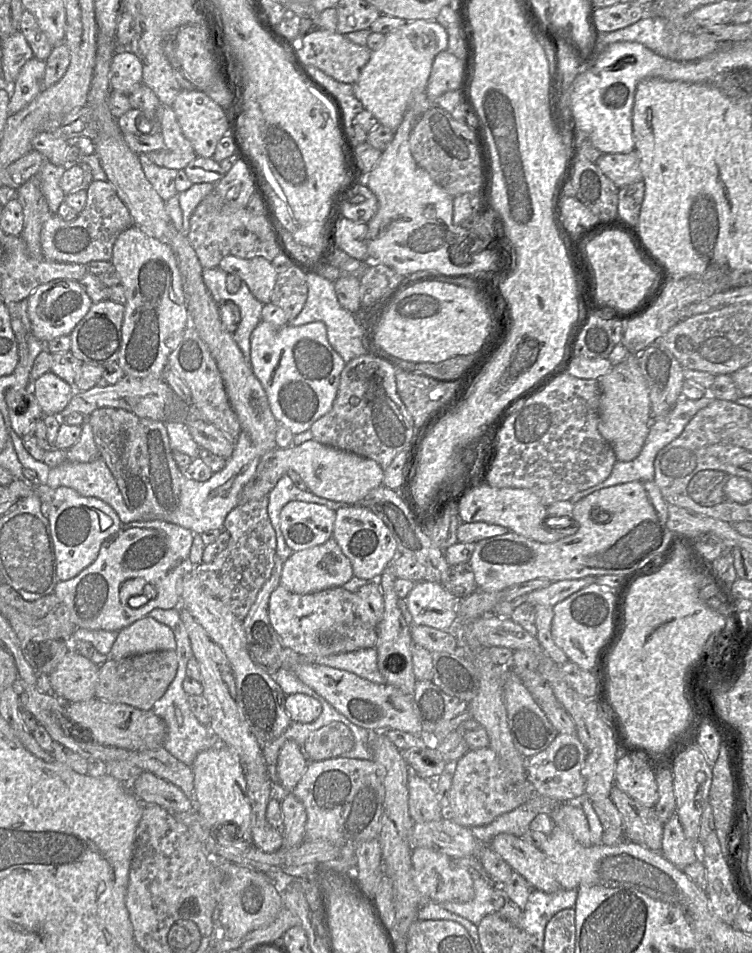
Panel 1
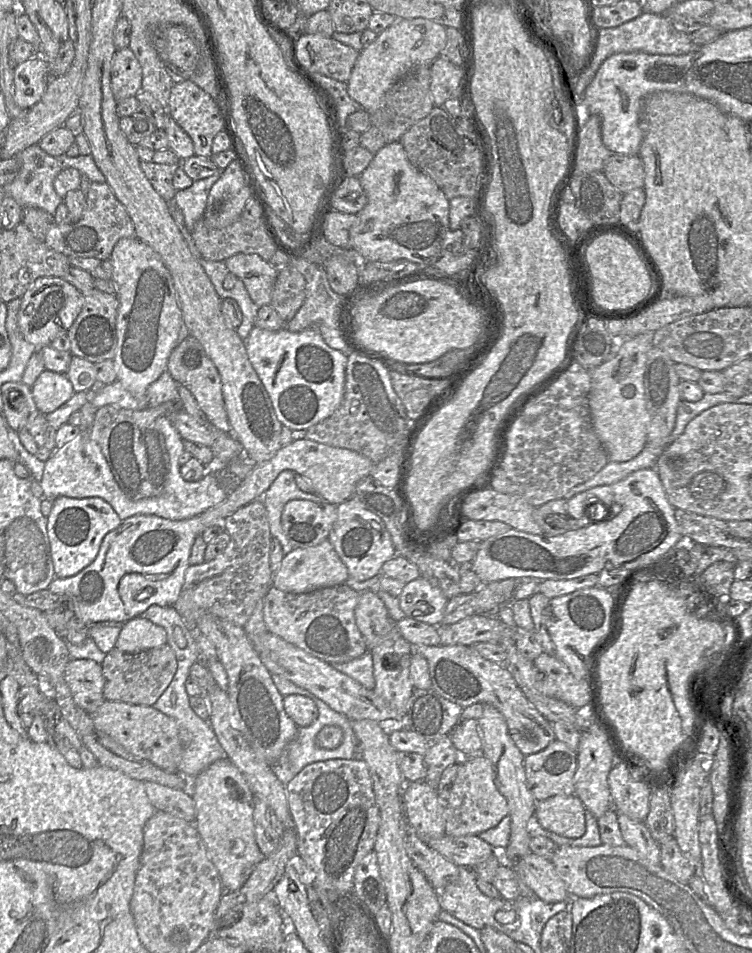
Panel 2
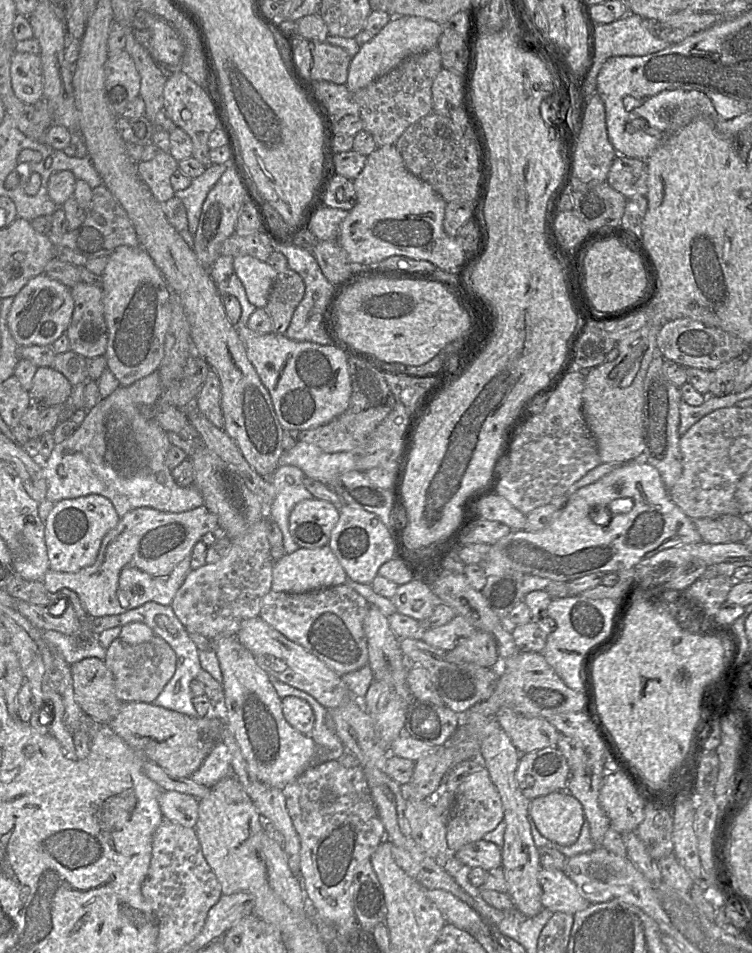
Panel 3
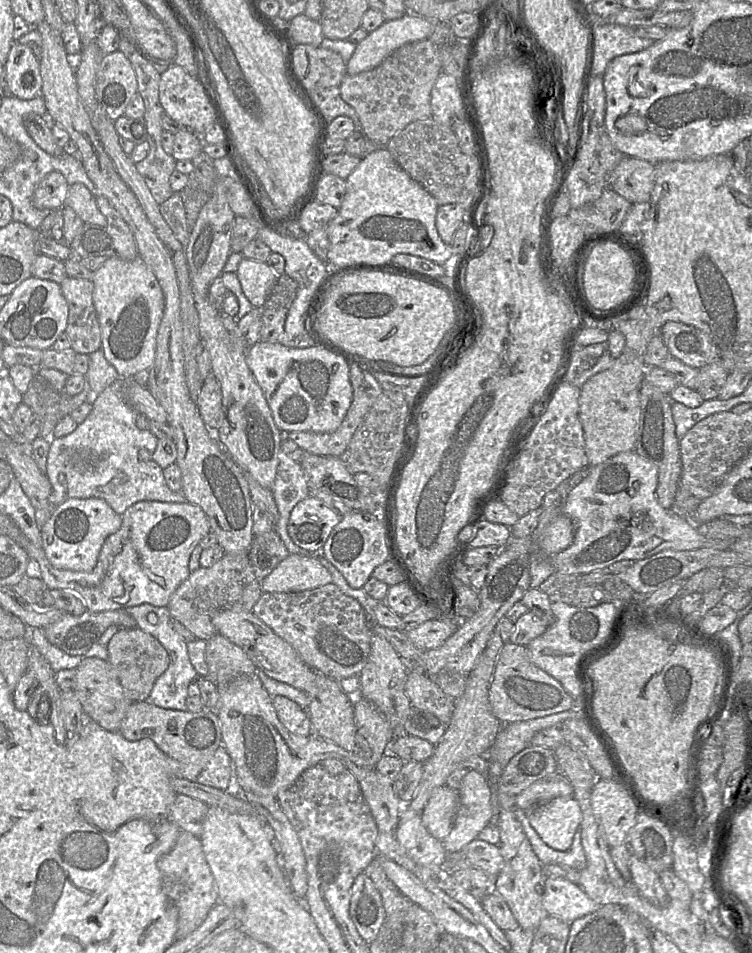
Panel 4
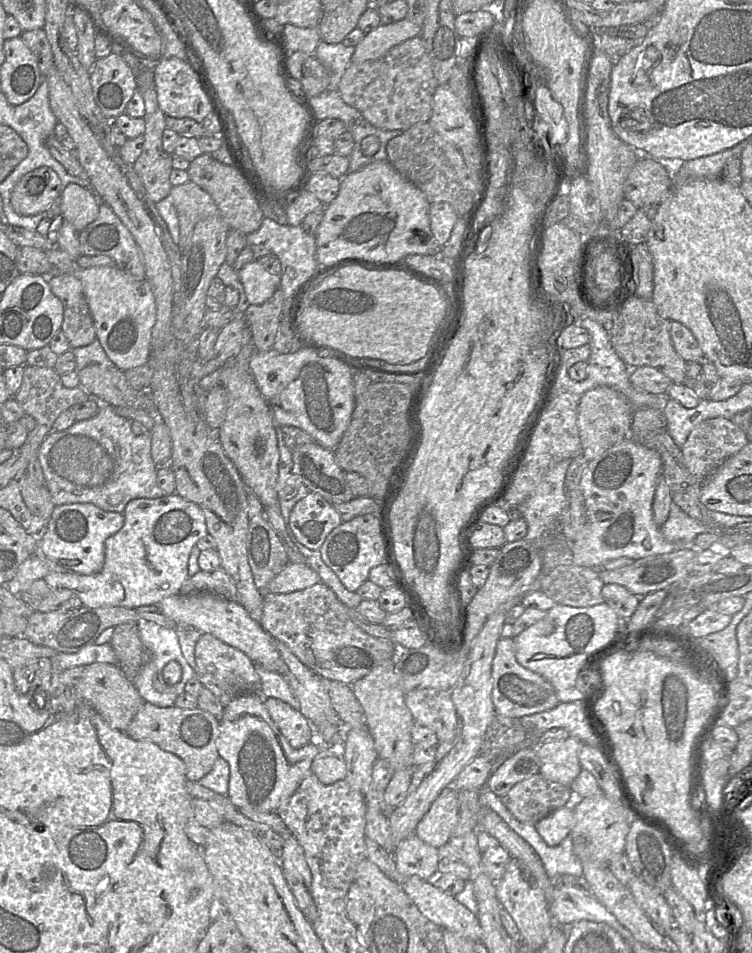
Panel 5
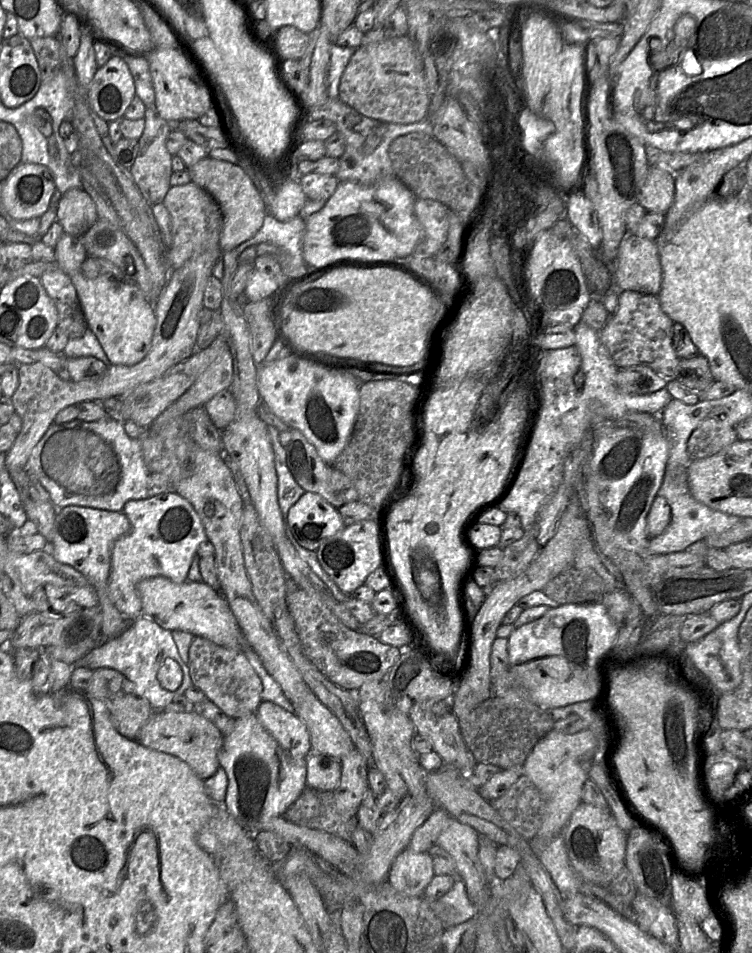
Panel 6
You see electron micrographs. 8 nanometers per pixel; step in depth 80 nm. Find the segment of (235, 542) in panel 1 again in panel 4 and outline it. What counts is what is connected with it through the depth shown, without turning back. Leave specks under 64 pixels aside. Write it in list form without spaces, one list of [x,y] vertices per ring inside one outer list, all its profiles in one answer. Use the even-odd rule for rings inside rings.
[[[225,553],[213,566],[191,572],[171,596],[168,609],[196,639],[208,641],[218,634],[212,622],[216,613],[224,610],[252,612],[263,593],[262,581],[257,578],[249,556]]]

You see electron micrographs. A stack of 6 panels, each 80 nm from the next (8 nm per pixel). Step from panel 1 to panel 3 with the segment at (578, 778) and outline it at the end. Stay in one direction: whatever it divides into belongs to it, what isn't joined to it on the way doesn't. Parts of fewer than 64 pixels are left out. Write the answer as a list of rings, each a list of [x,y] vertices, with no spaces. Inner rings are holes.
[[[557,746],[521,754],[516,770],[518,785],[530,800],[565,791],[570,775],[567,759]]]

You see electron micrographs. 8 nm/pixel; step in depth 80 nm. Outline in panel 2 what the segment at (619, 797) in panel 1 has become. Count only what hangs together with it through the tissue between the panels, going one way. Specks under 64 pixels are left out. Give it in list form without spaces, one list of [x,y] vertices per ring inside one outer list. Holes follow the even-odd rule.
[[[618,813],[618,821],[625,843],[651,863],[660,864],[661,844],[653,839],[644,821],[635,821],[623,813]]]

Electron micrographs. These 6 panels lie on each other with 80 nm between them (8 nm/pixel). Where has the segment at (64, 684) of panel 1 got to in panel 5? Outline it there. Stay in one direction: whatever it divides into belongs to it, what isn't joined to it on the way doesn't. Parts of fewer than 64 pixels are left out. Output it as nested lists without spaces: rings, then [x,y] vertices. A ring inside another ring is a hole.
[[[93,663],[84,666],[83,677],[74,688],[77,696],[90,704],[115,730],[125,732],[129,723],[143,704],[133,682],[123,673],[118,665]]]

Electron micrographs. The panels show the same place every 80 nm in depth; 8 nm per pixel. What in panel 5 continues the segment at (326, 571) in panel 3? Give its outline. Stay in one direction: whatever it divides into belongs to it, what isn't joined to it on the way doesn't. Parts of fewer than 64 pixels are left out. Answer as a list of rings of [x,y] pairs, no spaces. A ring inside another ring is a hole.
[[[289,562],[268,584],[269,593],[290,593],[304,590],[321,582],[316,571],[307,564]]]

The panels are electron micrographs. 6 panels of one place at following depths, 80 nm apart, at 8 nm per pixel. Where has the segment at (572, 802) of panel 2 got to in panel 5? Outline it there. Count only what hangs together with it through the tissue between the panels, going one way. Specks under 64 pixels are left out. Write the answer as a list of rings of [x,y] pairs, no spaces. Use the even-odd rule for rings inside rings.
[[[565,805],[535,824],[535,828],[547,845],[557,846],[571,833],[575,824],[574,808]]]

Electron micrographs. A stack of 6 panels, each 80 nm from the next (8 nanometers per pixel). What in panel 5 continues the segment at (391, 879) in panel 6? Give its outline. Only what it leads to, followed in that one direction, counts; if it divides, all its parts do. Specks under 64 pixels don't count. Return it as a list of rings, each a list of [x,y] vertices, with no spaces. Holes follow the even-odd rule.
[[[415,833],[397,844],[394,859],[398,872],[405,877],[417,876],[423,880],[433,881],[439,875],[438,848],[424,843]]]

